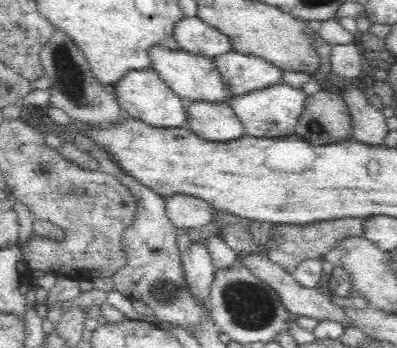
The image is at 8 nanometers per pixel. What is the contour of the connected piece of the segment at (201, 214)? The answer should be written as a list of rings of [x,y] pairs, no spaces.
[[[177,195],[164,198],[165,213],[178,229],[200,229],[212,225],[217,237],[224,239],[224,231],[231,224],[218,221],[218,210],[199,197]]]

